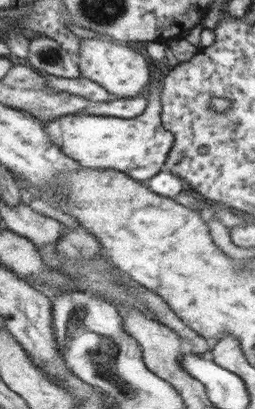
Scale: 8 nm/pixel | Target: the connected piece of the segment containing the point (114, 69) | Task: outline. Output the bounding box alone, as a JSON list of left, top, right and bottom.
[76,38,150,99]

